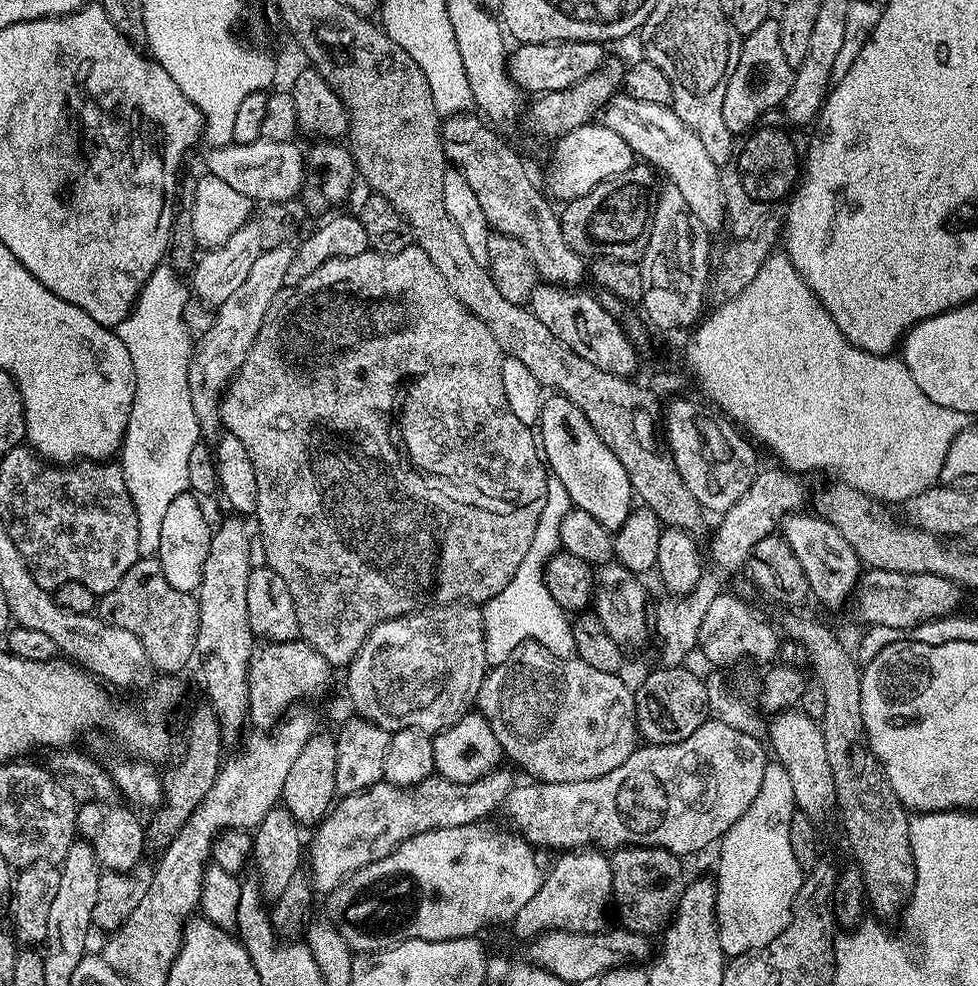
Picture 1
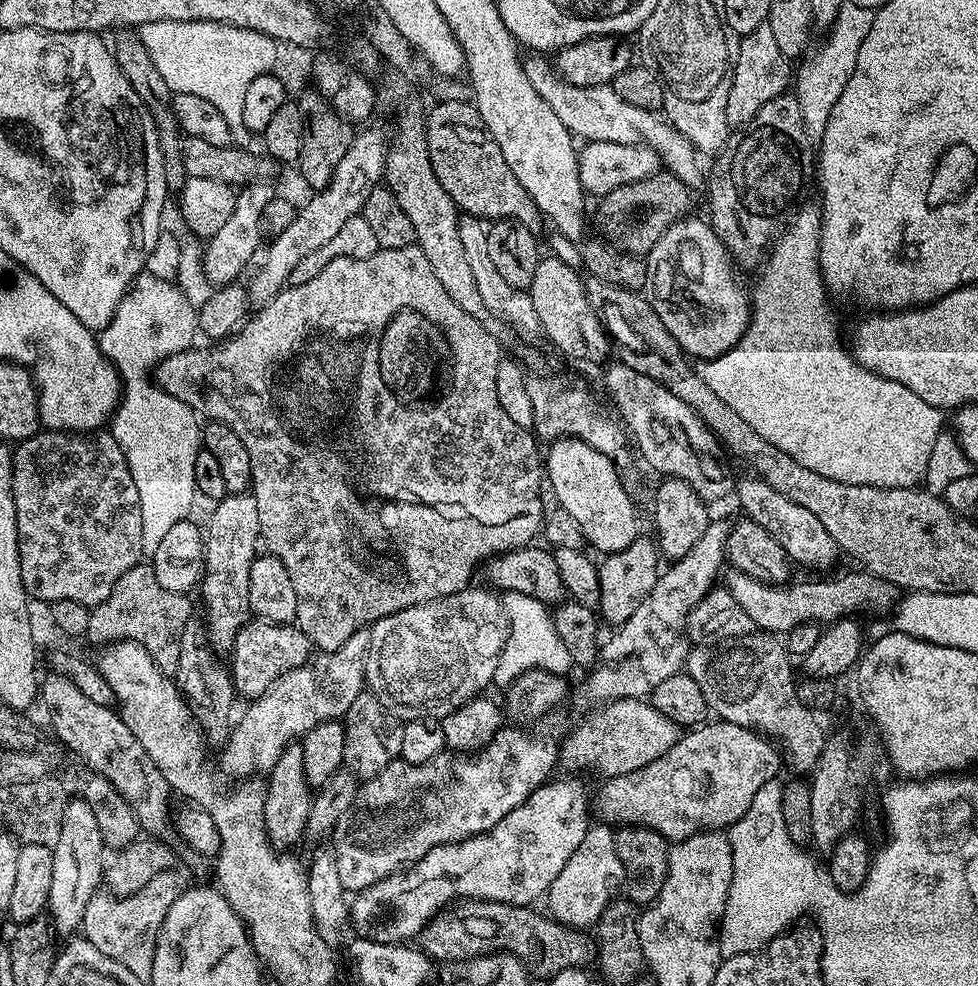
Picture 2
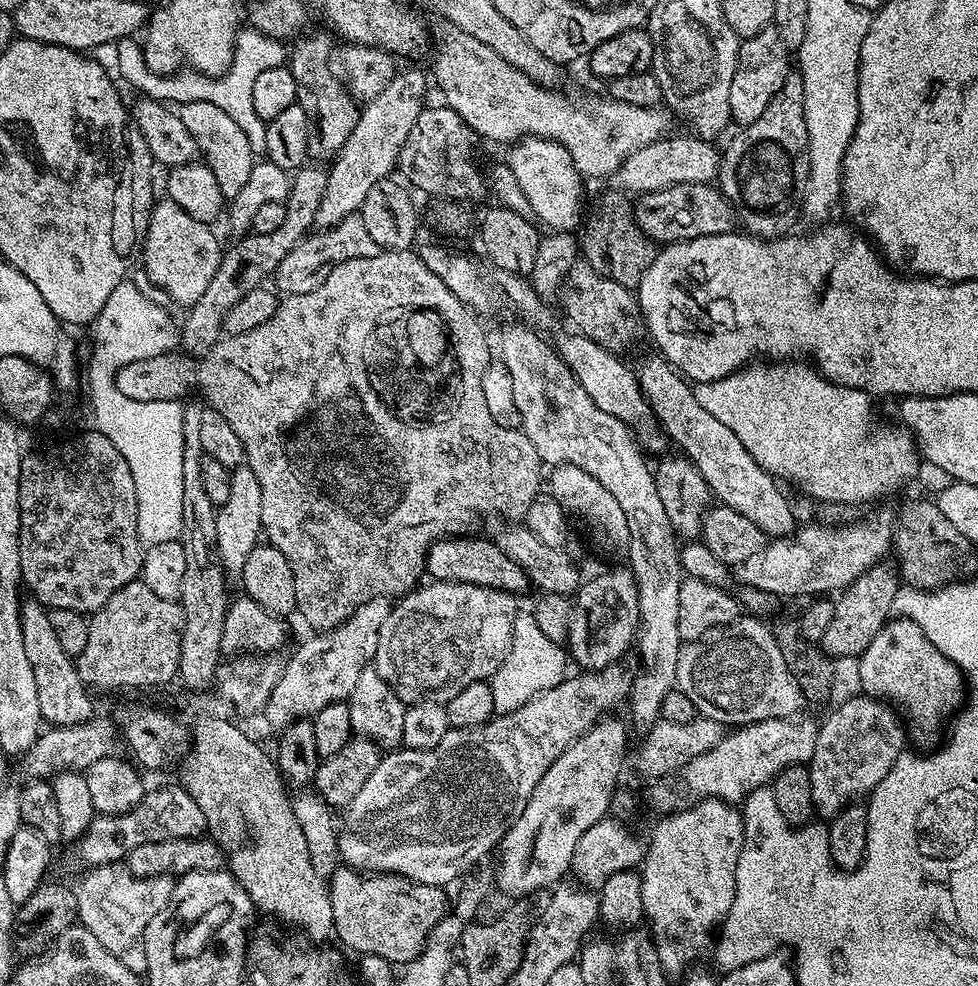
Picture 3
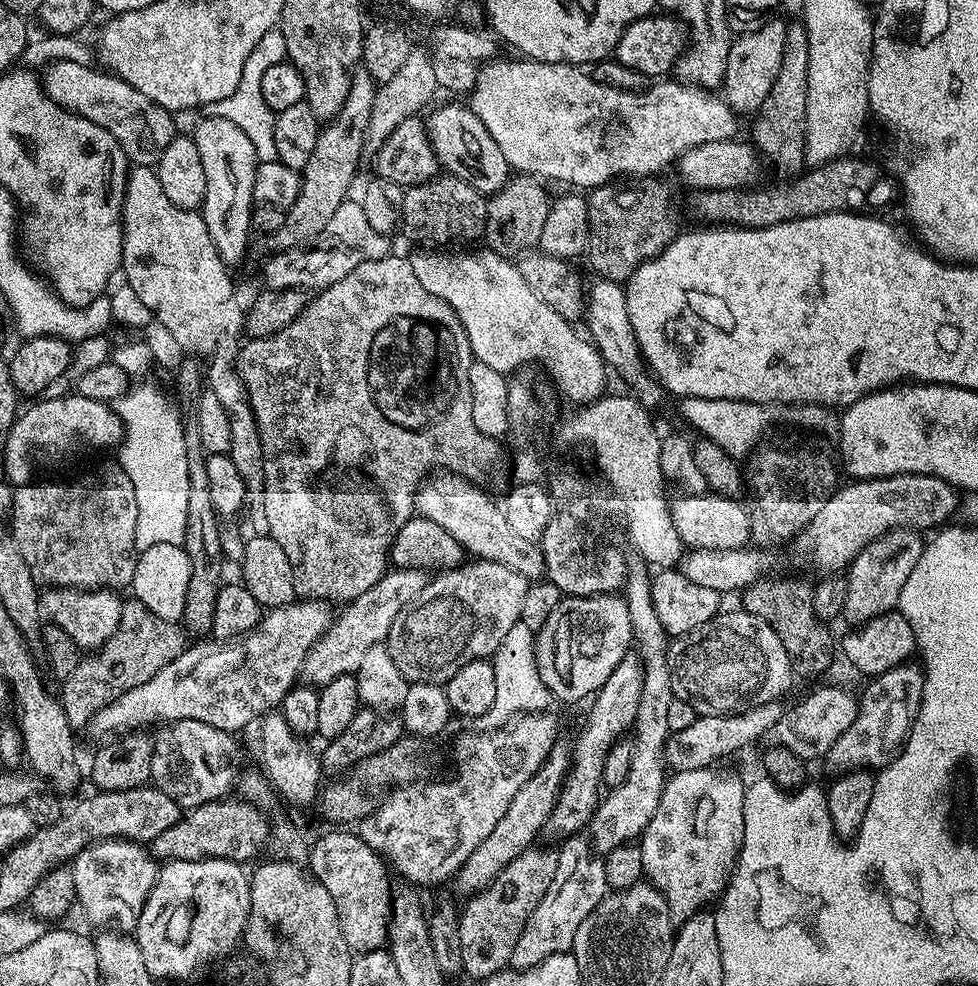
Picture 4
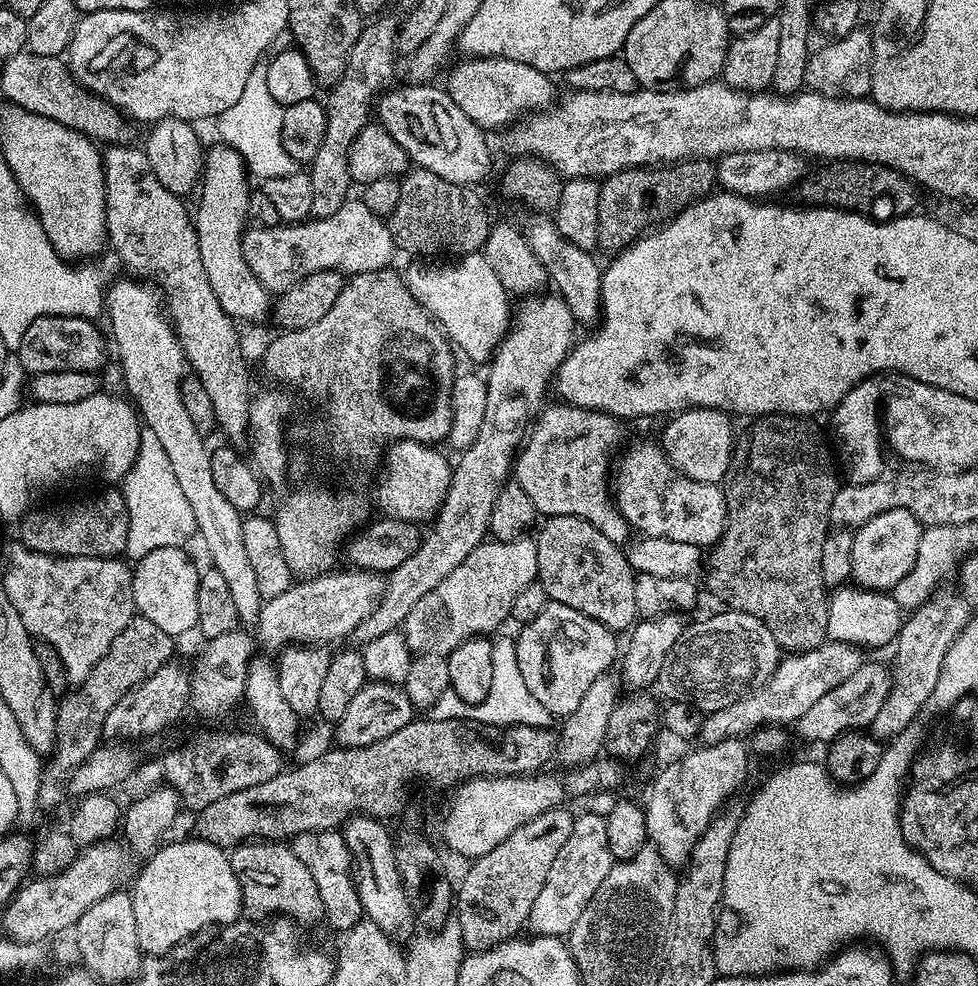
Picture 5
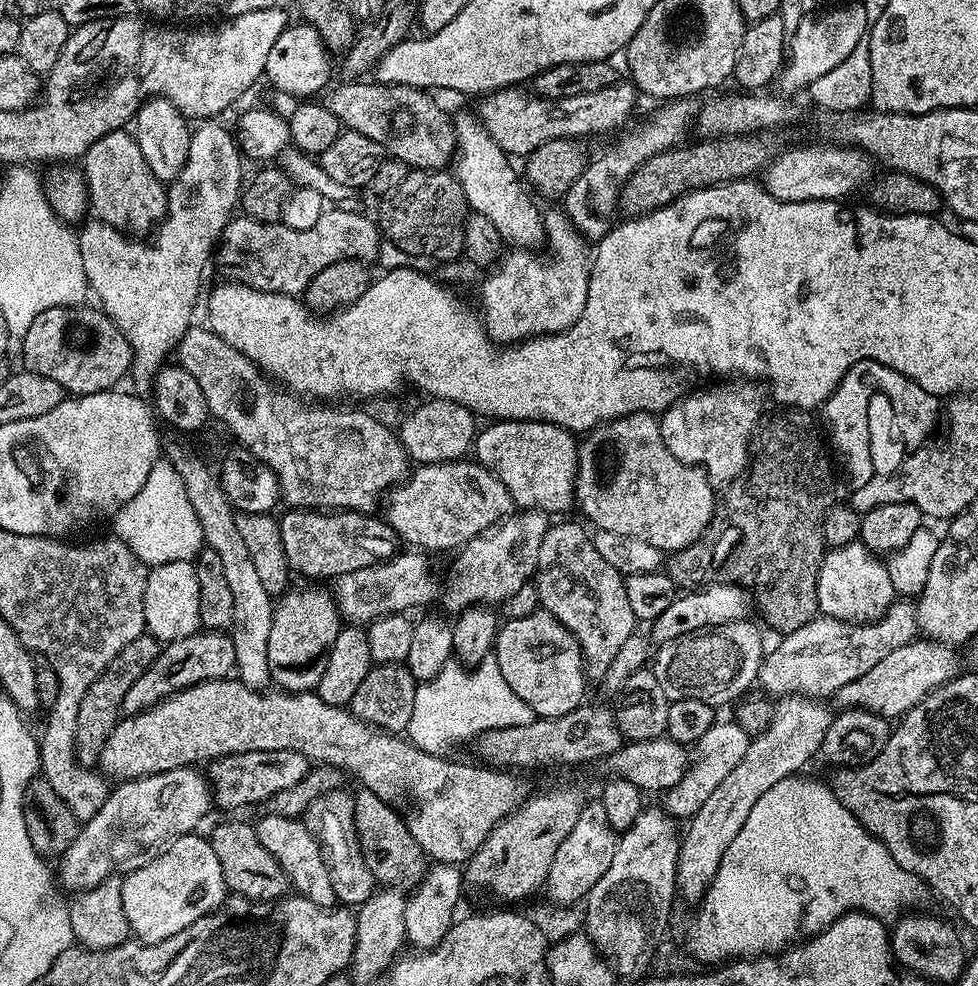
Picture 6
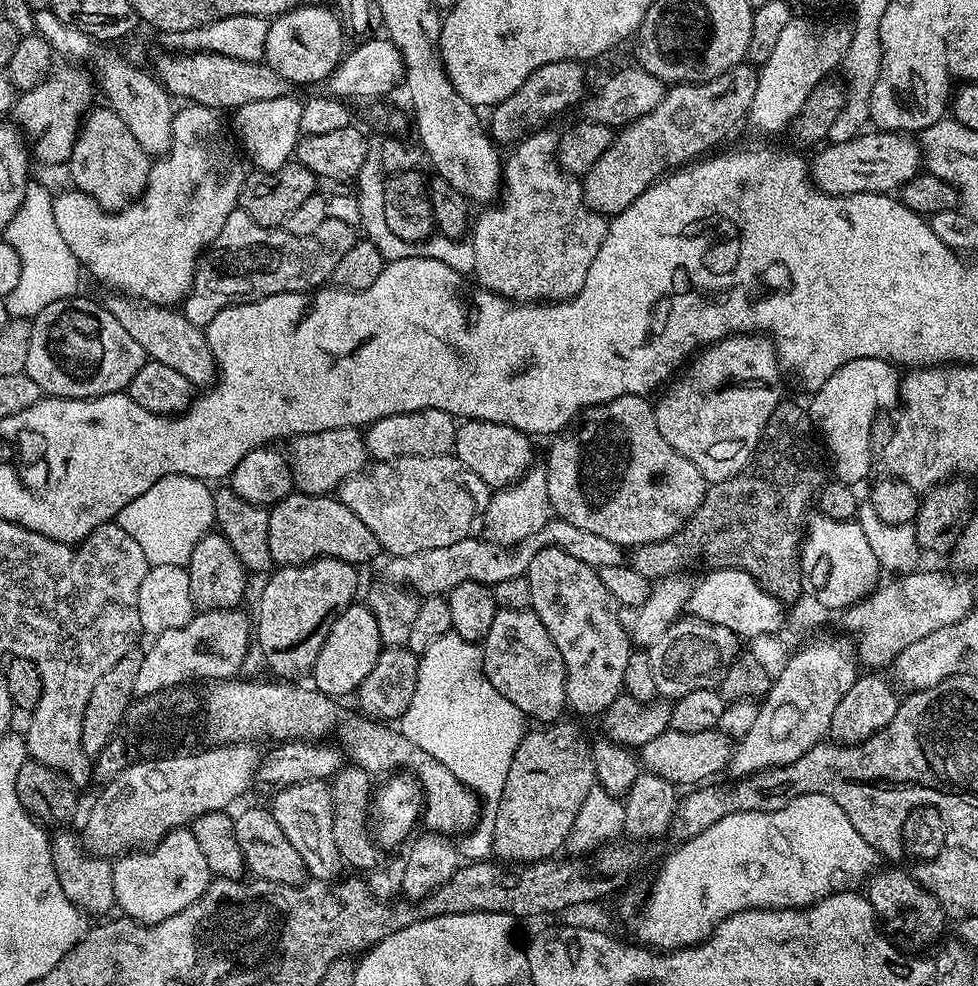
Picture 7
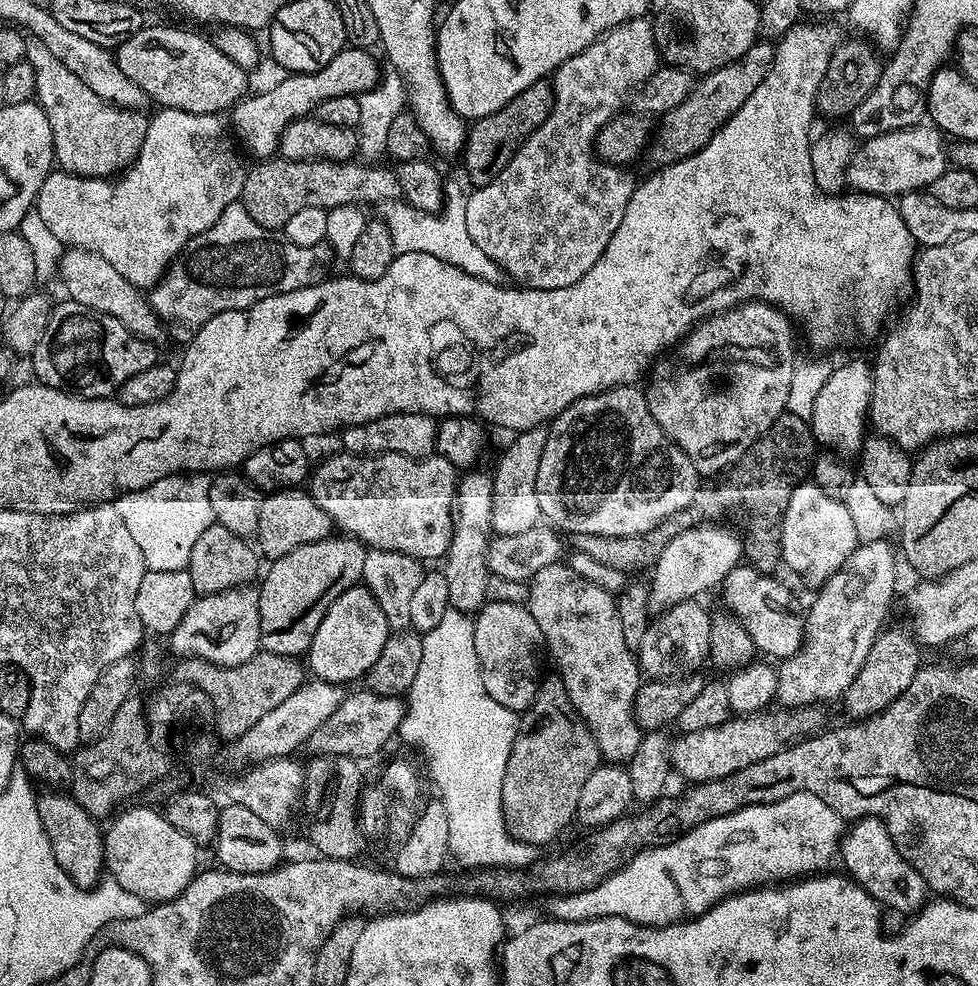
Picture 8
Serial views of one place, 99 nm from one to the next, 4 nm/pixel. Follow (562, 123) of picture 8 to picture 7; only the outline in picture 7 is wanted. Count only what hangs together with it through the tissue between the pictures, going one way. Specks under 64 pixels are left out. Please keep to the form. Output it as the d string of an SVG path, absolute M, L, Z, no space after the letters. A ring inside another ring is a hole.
M534 131L511 149L512 157L502 164L502 199L485 207L470 228L475 283L513 302L567 302L578 295L586 270L608 234L609 221L585 202L583 183L560 168L556 159L560 137L548 131Z

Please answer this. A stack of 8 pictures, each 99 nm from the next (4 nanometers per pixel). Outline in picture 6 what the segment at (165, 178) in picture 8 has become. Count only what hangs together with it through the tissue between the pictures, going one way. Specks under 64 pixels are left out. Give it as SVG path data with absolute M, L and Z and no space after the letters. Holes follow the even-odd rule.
M209 118L191 129L186 166L167 185L168 211L151 233L149 244L144 241L147 239L133 238L95 218L78 232L82 270L86 270L94 296L100 299L99 307L130 342L130 376L136 379L135 391L140 394L151 389L160 369L193 327L192 311L200 296L204 267L211 256L213 259L214 249L224 235L224 227L233 219L242 195L242 153L235 135L216 123L220 122Z

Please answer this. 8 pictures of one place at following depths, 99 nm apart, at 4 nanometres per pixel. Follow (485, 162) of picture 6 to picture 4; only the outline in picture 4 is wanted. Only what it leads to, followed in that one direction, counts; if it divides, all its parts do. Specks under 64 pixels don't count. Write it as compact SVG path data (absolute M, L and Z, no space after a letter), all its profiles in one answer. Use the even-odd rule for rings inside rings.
M596 278L593 281L592 286L590 284L586 292L586 321L588 320L589 332L587 332L587 335L595 344L596 349L600 351L600 357L604 359L605 365L615 375L617 372L633 388L631 391L634 393L635 398L647 409L656 410L656 407L666 399L666 393L646 371L644 356L640 353L634 328L630 326L624 288L615 280Z

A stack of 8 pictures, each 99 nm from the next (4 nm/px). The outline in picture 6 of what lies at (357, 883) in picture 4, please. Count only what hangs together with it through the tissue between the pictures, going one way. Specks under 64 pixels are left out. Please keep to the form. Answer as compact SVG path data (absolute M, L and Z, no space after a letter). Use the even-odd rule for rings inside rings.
M275 814L267 815L260 821L255 821L258 842L262 842L262 846L266 846L270 854L274 854L278 866L282 866L282 870L288 875L289 885L299 895L323 908L333 907L337 903L337 898L334 894L333 883L330 882L330 873L320 850L320 844L305 827L303 819Z

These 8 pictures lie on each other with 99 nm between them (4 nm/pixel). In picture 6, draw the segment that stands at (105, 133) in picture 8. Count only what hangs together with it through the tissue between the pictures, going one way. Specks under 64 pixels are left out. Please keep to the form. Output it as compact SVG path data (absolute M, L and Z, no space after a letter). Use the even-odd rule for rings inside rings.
M131 131L111 132L98 138L98 142L94 142L94 146L90 146L82 158L82 171L88 189L90 212L95 219L106 222L125 234L151 233L157 223L164 219L168 211L165 181L156 177L150 166L146 166L146 158L142 158L142 150Z

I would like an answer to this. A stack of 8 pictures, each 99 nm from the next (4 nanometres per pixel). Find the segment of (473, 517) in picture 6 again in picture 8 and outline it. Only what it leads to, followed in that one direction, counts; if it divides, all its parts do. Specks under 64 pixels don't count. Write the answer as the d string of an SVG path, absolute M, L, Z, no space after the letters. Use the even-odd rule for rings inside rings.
M341 451L339 455L330 457L310 476L310 495L318 506L322 506L322 510L326 510L337 529L369 549L394 550L421 562L447 557L452 541L458 483L458 469L454 465L437 454L417 458L393 452L368 455Z

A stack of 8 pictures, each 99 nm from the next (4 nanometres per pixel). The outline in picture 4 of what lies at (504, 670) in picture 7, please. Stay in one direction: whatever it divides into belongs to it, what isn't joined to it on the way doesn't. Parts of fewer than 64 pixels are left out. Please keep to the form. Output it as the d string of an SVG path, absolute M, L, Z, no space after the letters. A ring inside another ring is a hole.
M617 593L563 597L536 637L536 669L549 693L564 702L589 699L600 690L633 645L629 606Z

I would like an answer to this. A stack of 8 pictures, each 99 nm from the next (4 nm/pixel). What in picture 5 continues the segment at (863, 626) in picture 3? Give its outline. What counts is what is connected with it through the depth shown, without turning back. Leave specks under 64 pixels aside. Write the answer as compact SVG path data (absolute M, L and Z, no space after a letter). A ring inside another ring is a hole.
M905 508L886 510L870 518L870 522L855 529L852 538L854 542L852 580L861 588L891 593L892 588L898 586L898 582L902 582L906 574L910 574L918 558L918 542L922 542L924 529L925 525Z

